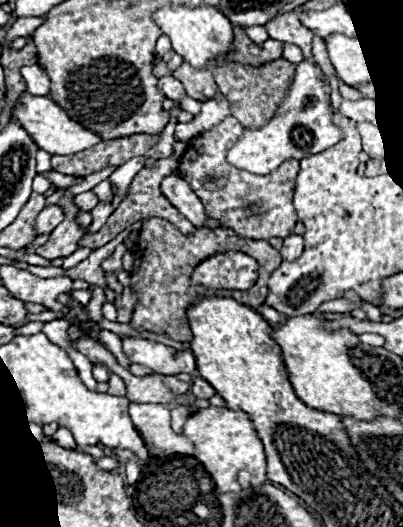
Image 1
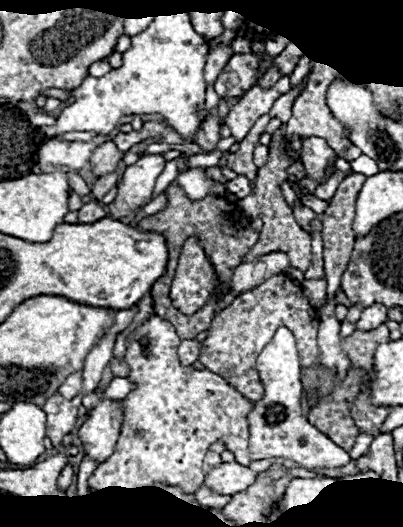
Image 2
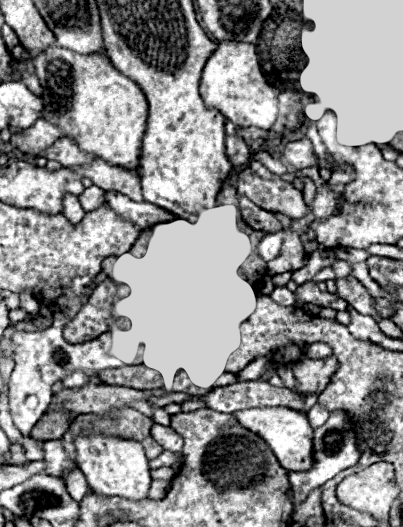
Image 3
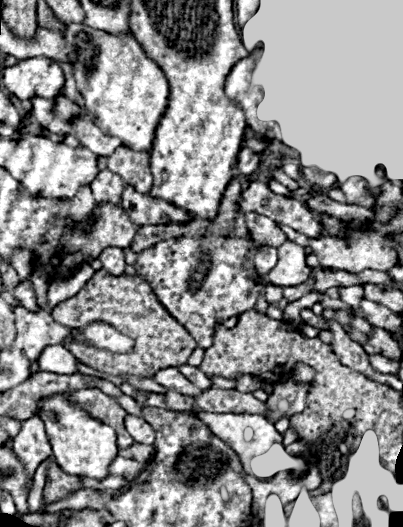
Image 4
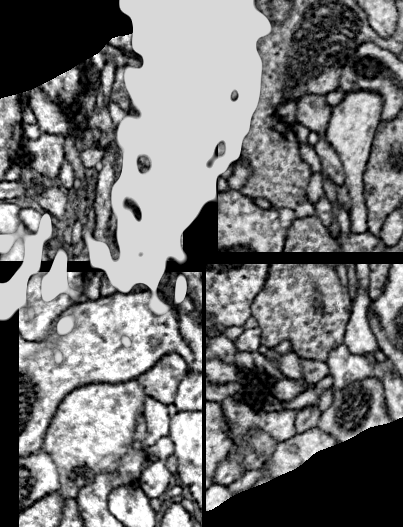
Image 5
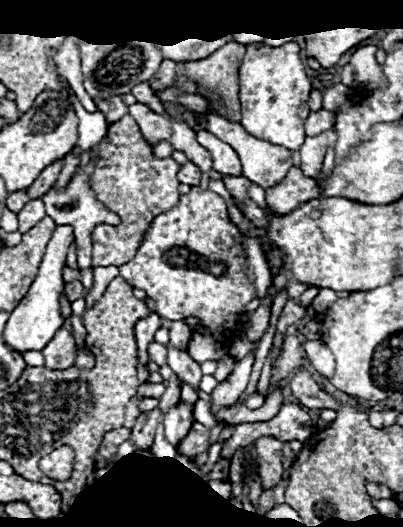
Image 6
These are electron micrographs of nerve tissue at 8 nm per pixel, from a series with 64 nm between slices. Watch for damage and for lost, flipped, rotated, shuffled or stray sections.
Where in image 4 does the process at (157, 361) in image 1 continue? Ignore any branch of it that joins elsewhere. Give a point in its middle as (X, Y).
(280, 208)

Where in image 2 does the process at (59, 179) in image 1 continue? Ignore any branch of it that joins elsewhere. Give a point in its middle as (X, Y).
(324, 190)

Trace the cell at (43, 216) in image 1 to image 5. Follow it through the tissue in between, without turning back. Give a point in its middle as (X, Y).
(314, 113)

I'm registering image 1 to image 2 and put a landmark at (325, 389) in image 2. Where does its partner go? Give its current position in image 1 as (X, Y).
(257, 102)

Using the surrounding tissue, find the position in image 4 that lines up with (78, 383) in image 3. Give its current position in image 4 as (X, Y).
(61, 363)

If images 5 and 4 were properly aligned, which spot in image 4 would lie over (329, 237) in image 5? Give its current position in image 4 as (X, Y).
(162, 368)

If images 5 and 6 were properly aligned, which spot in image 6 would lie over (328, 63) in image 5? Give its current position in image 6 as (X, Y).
(34, 393)

